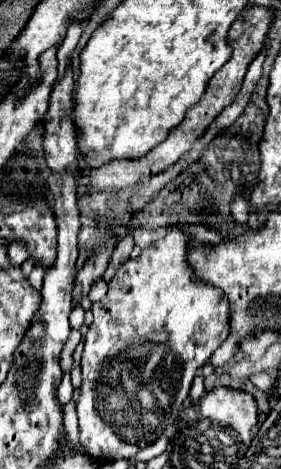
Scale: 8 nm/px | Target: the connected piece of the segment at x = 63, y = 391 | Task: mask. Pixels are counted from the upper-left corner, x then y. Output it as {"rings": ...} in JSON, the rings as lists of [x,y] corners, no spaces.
{"rings":[[[64,373],[62,383],[58,387],[58,401],[60,401],[60,405],[66,405],[72,399],[72,391],[74,391],[74,387],[70,383],[70,373]]]}

